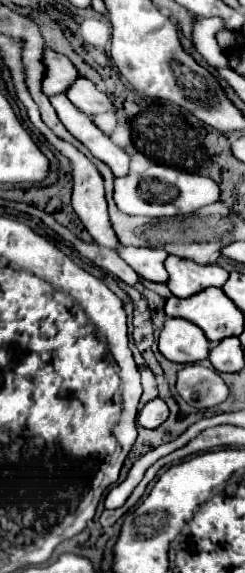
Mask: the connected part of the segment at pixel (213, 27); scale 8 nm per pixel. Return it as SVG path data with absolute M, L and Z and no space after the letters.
M199 18L197 26L193 26L195 48L205 56L205 60L213 68L227 68L227 56L221 52L217 44L217 32L225 30L225 22L221 18Z

